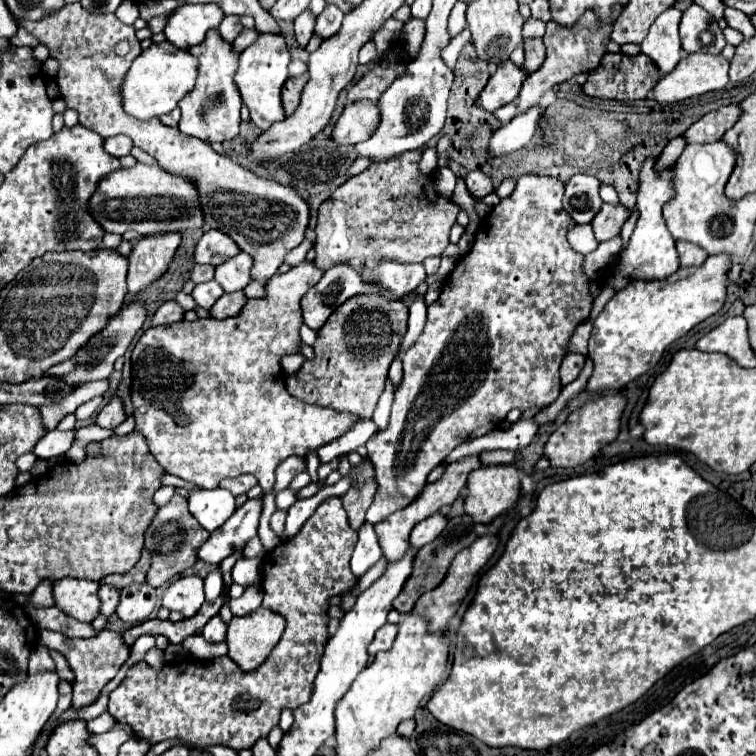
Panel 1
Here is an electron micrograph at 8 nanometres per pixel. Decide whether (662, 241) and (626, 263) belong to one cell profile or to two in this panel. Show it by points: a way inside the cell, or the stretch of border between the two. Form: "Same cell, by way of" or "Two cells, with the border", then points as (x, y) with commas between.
Same cell, by way of (647, 255)

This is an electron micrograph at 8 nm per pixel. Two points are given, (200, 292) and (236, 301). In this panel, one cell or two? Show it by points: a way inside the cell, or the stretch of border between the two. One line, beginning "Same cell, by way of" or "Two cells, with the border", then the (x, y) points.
Two cells, with the border (209, 310), (220, 300), (220, 297), (225, 293)

